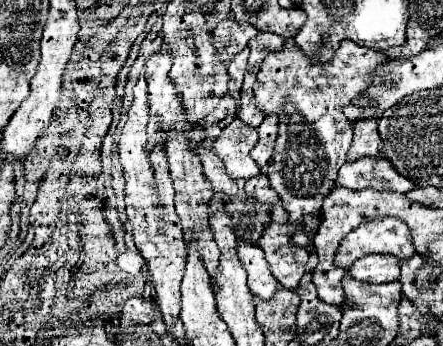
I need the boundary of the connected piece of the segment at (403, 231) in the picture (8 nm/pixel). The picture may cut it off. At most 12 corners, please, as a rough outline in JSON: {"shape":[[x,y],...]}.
{"shape":[[384,216],[346,234],[334,264],[350,268],[368,254],[408,260],[408,226]]}

